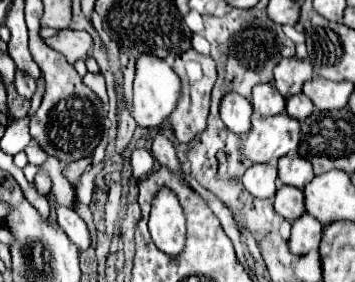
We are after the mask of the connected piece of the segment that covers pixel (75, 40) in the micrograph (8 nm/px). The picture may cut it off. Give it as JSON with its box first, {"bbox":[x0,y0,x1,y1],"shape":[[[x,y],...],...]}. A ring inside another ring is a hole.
{"bbox":[45,30,93,64],"shape":[[[59,30],[53,38],[45,40],[53,50],[61,52],[69,64],[75,64],[79,58],[85,58],[93,46],[93,38],[87,32],[77,30]]]}

